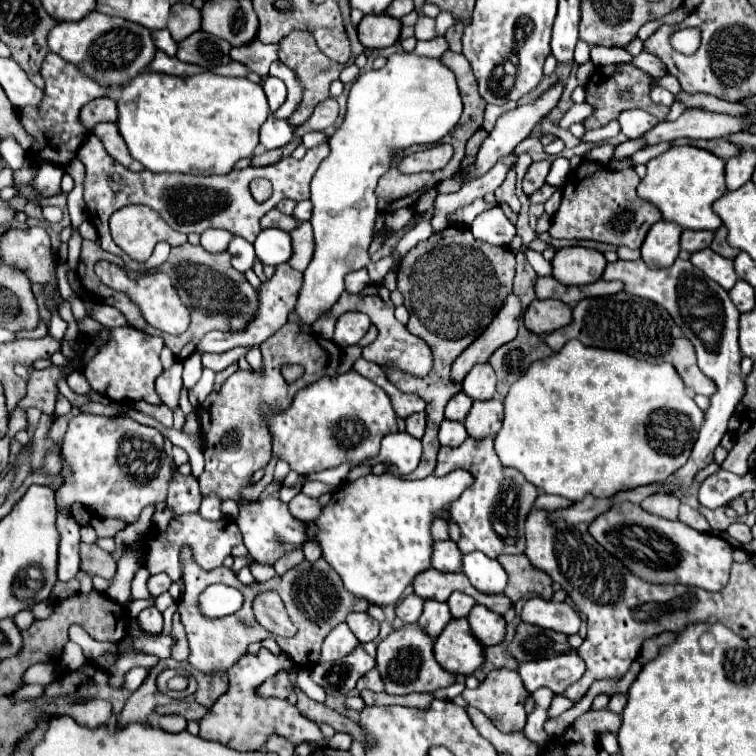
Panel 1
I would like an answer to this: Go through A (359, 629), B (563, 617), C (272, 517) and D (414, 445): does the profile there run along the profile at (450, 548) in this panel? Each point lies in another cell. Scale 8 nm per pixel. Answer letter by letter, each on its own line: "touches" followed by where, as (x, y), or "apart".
A: apart
B: apart
C: touches (432, 553)
D: apart

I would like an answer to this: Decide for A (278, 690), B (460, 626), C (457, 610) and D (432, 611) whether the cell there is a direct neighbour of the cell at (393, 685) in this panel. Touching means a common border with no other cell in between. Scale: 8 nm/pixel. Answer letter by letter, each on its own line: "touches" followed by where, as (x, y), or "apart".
A: apart
B: touches (439, 662)
C: apart
D: touches (425, 632)

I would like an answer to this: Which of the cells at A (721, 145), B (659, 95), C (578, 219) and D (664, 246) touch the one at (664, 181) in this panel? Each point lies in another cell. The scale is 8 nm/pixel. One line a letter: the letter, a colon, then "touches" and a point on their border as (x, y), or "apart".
A: touches (701, 149)
B: apart
C: touches (648, 201)
D: touches (673, 222)

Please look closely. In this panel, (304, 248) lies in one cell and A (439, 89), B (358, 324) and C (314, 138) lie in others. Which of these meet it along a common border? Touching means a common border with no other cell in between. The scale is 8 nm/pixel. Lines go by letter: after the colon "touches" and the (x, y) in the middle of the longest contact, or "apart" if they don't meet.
A: touches (314, 246)
B: apart
C: apart

